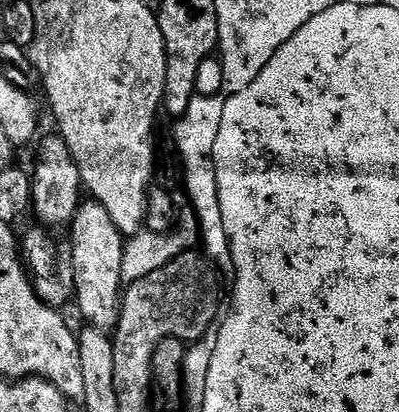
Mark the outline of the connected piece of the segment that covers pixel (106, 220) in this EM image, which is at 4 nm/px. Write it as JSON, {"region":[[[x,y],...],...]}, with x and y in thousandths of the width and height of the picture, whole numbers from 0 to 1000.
{"region":[[[233,481],[198,493],[185,532],[170,546],[180,655],[185,658],[185,716],[190,740],[206,755],[213,784],[248,801],[283,801],[296,794],[296,762],[306,752],[311,692],[306,638],[311,636],[311,575],[281,539],[271,510]]]}

